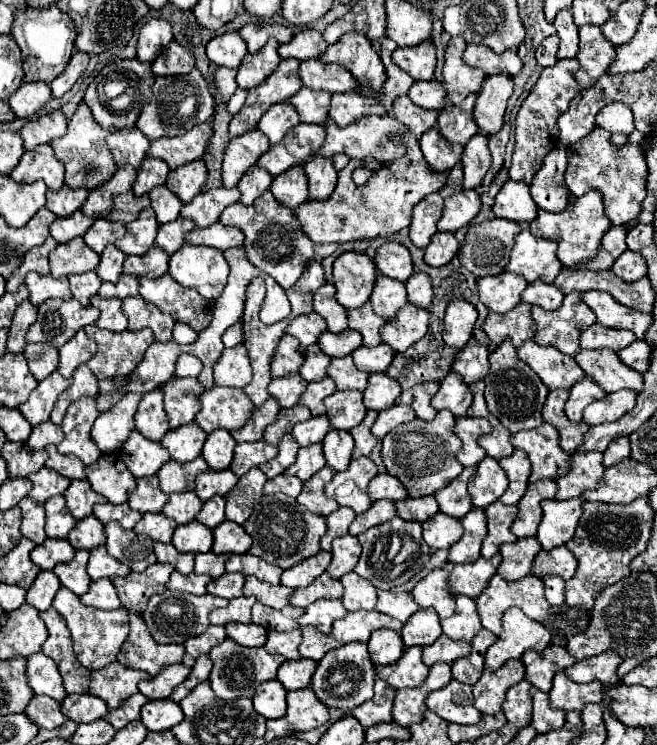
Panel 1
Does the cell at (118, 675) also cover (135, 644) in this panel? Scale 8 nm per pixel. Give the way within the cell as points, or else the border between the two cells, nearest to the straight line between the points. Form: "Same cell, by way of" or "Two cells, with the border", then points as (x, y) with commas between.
Two cells, with the border (117, 661), (124, 666), (128, 666), (128, 668), (143, 670), (151, 677)

